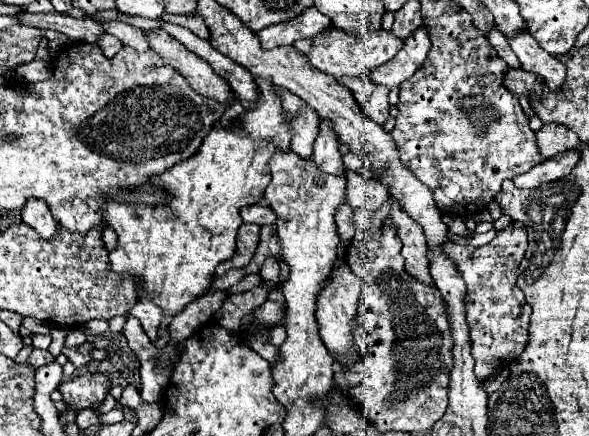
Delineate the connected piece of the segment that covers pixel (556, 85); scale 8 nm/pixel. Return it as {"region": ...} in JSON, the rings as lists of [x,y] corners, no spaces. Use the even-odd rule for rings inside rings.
{"region":[[[520,31],[516,39],[510,41],[512,51],[522,63],[524,71],[538,75],[550,91],[558,91],[566,81],[566,67],[552,55],[548,55],[542,47],[538,47],[536,39],[528,35],[528,31]]]}

